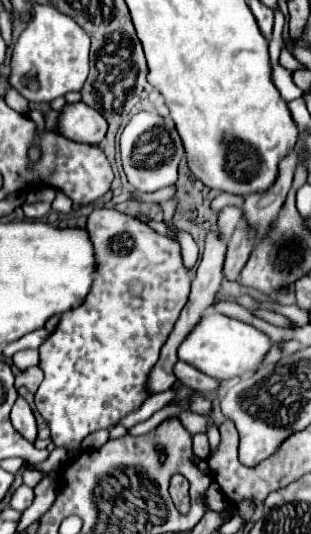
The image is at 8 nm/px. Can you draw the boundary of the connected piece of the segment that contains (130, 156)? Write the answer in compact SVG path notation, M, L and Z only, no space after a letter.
M141 111L131 117L131 121L125 125L121 133L121 161L123 171L129 179L129 183L143 193L151 193L157 189L163 189L167 185L173 185L177 181L177 167L181 157L185 155L181 137L175 129L175 123L171 117L161 117L157 113Z

